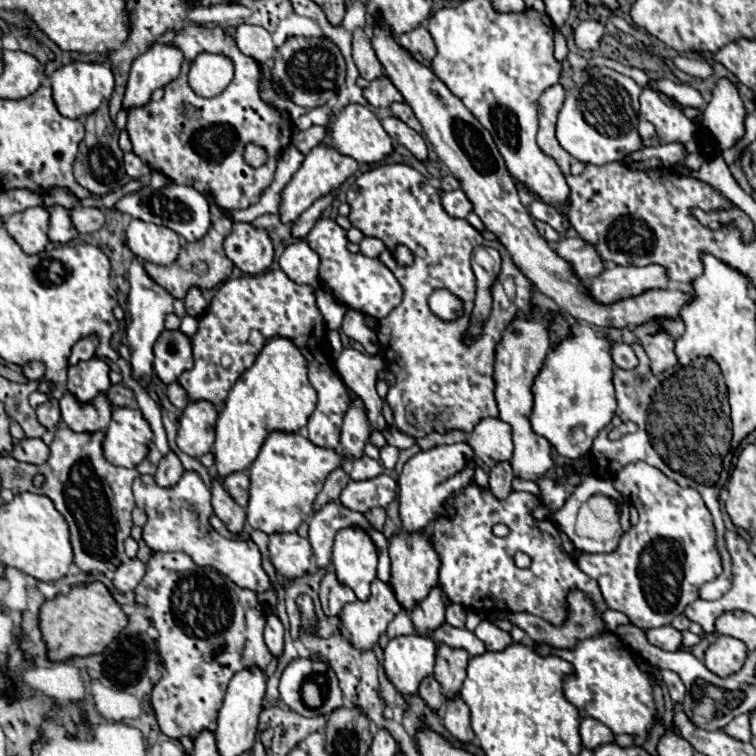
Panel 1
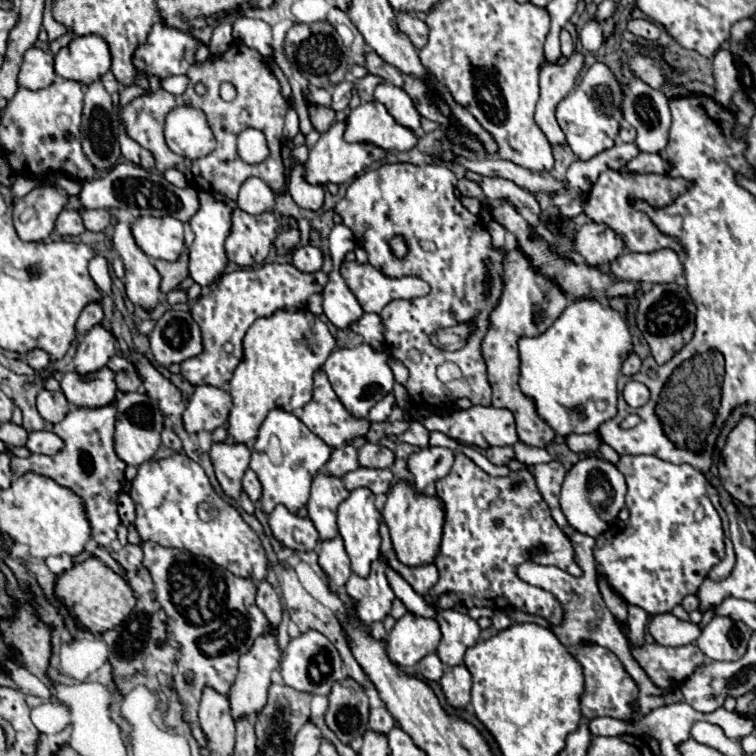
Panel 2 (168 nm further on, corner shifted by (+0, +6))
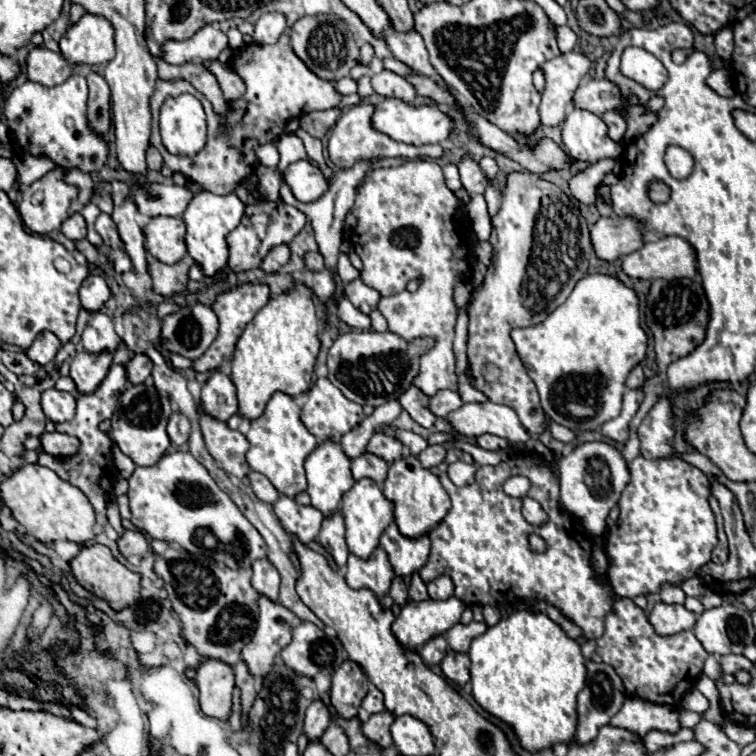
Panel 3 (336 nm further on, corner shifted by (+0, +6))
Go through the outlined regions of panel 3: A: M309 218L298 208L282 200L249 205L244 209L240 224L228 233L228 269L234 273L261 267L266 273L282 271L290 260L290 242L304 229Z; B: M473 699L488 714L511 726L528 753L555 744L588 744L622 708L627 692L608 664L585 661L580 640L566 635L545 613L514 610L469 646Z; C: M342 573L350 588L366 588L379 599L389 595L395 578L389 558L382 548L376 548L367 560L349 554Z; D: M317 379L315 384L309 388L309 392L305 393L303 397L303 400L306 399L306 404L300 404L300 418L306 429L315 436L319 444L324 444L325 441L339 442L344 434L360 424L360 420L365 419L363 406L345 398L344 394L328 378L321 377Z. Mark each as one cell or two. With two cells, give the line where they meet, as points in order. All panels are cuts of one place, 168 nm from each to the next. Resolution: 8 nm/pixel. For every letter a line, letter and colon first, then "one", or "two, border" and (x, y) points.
A: two, border (288, 244), (280, 243), (273, 247), (263, 257), (261, 266)
B: two, border (585, 661), (584, 685), (576, 696), (576, 729), (573, 741)
C: one
D: one

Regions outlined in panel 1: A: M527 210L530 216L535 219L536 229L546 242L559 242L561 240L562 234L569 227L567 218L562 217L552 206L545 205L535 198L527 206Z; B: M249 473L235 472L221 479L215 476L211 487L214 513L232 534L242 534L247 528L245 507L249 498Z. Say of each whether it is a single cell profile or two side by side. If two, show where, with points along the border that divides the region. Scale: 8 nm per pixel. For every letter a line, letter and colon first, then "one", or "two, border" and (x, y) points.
A: two, border (535, 220), (538, 219), (548, 223), (561, 235)
B: two, border (221, 479), (220, 483), (225, 491), (244, 508)

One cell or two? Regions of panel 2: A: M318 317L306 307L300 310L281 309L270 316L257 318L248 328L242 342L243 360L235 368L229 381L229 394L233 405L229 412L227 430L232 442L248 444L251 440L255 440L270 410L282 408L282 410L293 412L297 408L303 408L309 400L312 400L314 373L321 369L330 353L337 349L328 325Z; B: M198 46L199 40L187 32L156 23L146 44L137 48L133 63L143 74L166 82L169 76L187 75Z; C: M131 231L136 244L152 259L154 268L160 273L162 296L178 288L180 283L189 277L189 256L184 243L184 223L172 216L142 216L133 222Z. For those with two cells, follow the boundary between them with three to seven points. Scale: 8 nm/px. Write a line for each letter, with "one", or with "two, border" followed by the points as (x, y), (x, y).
A: one
B: one
C: two, border (185, 250), (173, 261), (158, 258), (152, 260)

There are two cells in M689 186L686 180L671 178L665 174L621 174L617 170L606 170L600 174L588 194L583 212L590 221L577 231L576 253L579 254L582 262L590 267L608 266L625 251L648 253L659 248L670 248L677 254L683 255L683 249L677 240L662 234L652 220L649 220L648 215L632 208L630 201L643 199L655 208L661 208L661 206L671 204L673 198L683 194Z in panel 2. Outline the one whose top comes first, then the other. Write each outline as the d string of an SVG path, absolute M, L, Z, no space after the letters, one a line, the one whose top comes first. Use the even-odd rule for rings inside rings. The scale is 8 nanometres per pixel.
M606 170L592 185L583 212L590 221L607 224L612 230L620 233L624 237L627 251L648 253L659 250L659 248L670 248L677 254L683 255L683 249L677 240L662 234L658 227L652 223L652 220L649 220L648 215L632 208L630 201L643 199L655 208L661 208L661 206L671 204L673 198L683 194L689 186L690 184L686 180L671 178L665 174L621 174L617 170Z
M589 221L579 228L575 236L575 249L582 262L590 267L609 265L627 251L624 237L607 224Z

